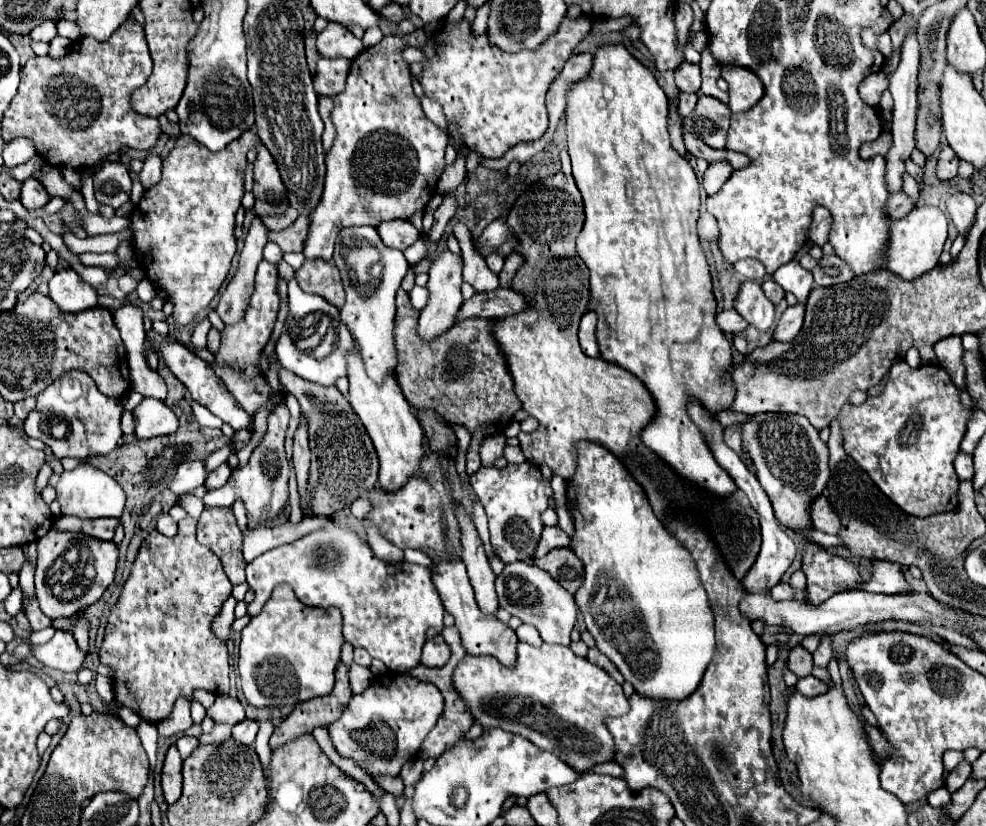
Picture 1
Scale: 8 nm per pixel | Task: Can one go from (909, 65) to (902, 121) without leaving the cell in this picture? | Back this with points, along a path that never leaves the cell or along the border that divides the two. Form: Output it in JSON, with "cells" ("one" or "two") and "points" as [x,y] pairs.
{"cells":"one","points":[[902,93]]}

